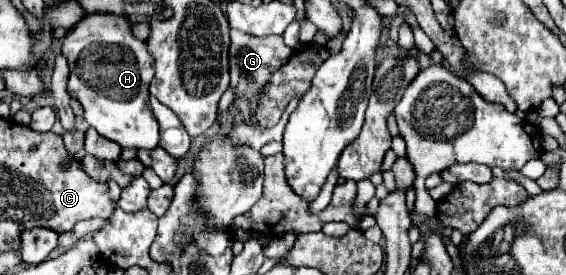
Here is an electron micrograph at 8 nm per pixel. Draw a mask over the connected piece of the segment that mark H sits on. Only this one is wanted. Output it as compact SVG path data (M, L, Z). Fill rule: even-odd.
M85 16L63 42L69 60L69 94L83 104L85 120L107 140L123 148L153 150L159 146L159 124L149 106L149 84L155 74L147 44L131 34L127 16Z

